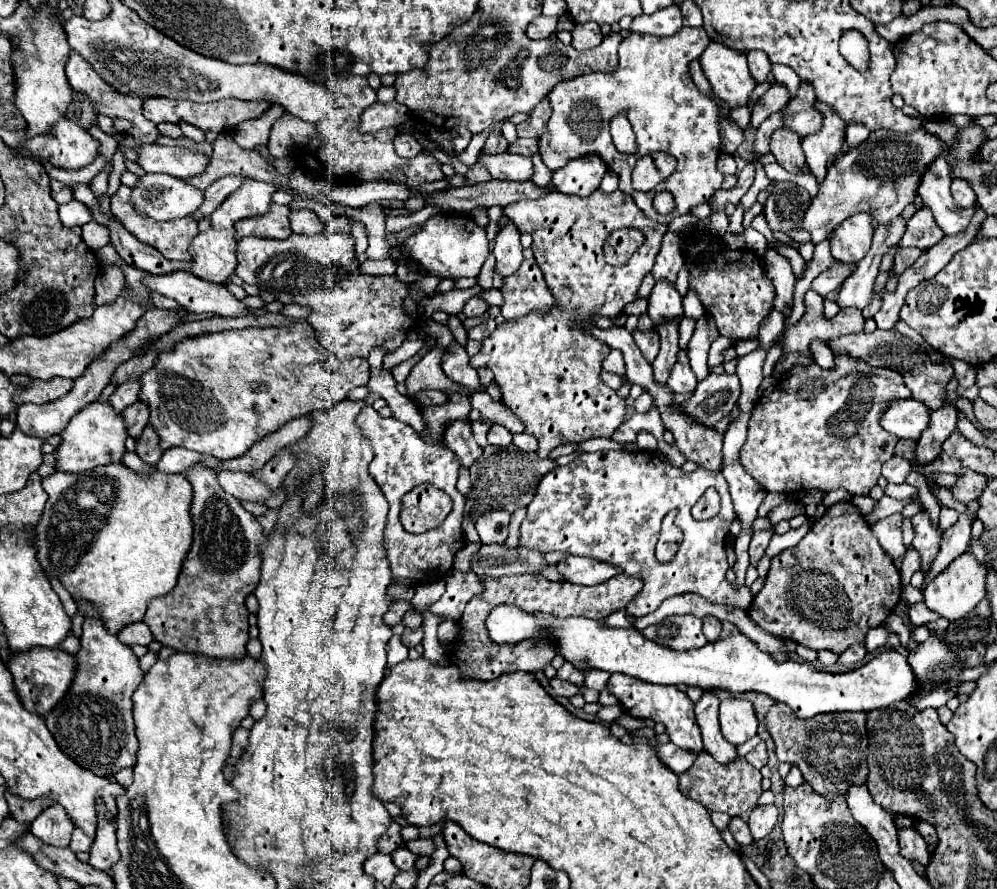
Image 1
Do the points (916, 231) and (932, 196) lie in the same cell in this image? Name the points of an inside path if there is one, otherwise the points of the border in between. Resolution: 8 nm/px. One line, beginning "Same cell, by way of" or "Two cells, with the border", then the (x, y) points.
Two cells, with the border (924, 205), (931, 209), (935, 222), (946, 235)

